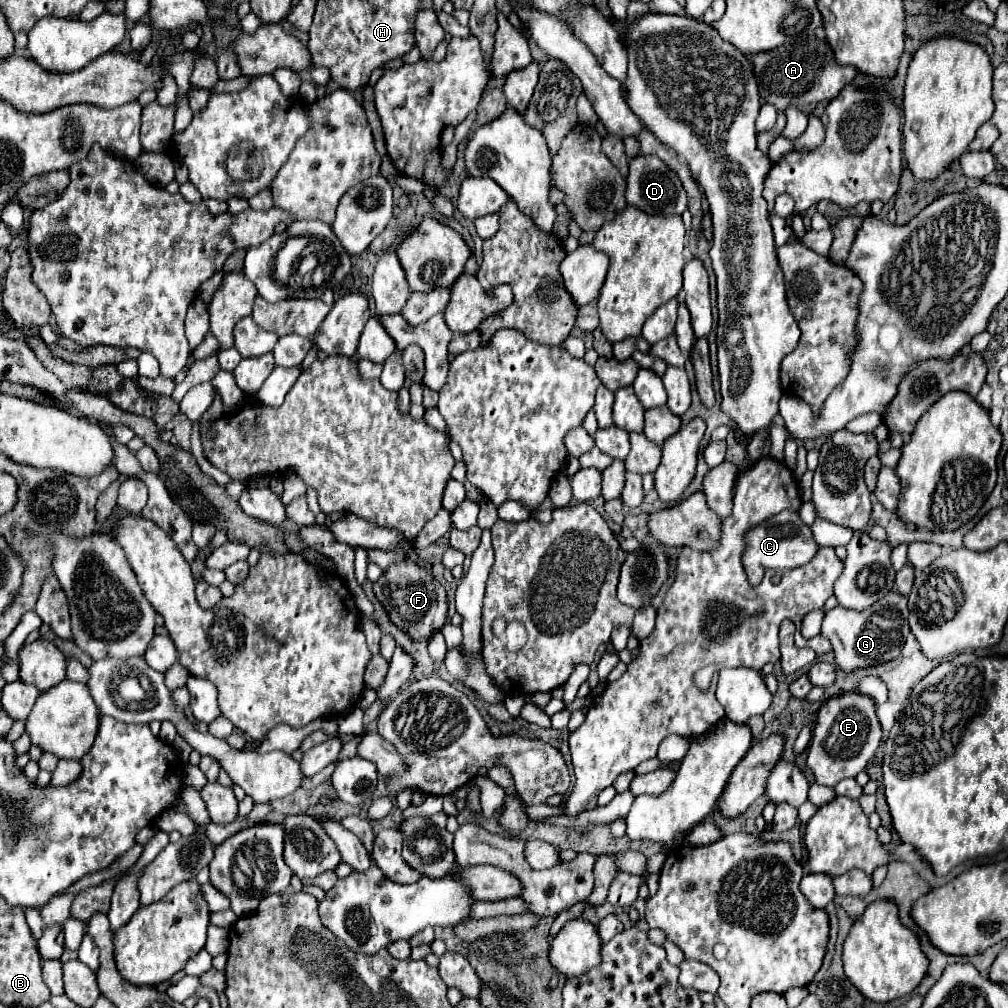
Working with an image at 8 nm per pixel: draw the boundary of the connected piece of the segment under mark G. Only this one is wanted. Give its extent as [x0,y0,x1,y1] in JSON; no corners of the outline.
[822,592,910,672]

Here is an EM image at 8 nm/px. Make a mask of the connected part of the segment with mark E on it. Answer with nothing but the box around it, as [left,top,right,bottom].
[806,692,882,788]

